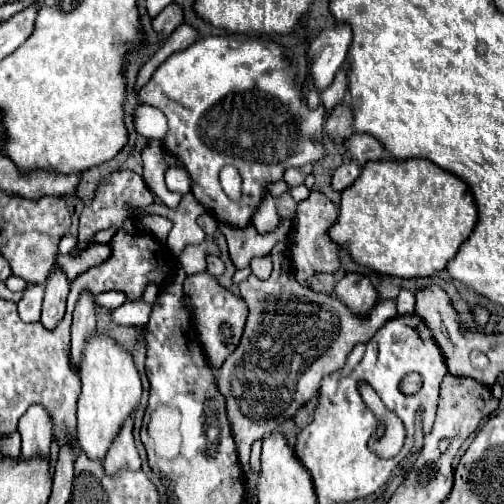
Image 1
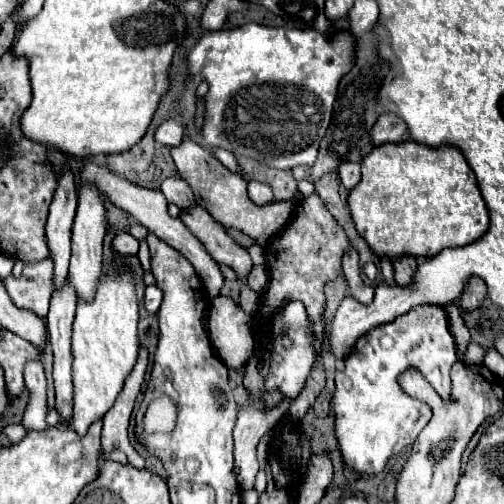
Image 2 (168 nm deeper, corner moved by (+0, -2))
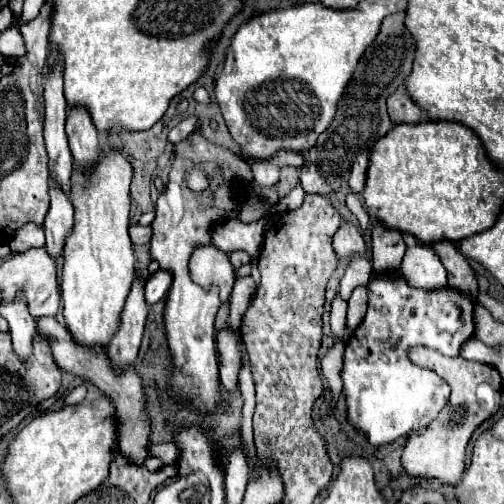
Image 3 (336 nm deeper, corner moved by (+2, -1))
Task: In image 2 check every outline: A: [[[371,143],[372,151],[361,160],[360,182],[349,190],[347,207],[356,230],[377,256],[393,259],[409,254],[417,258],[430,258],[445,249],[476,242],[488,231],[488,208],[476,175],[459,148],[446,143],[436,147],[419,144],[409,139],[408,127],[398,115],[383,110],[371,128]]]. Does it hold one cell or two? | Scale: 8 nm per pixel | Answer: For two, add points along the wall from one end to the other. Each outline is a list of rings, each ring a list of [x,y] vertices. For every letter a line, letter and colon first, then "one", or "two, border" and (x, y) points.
A: two, border (409, 139), (401, 142), (373, 145)

